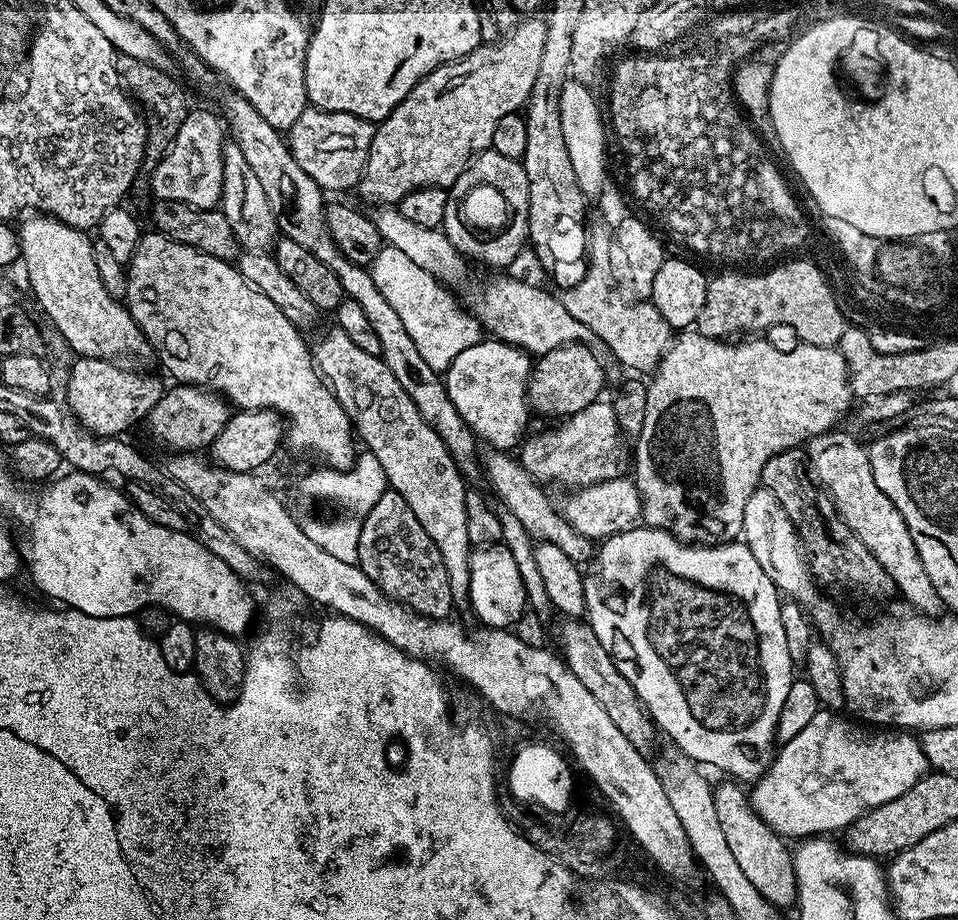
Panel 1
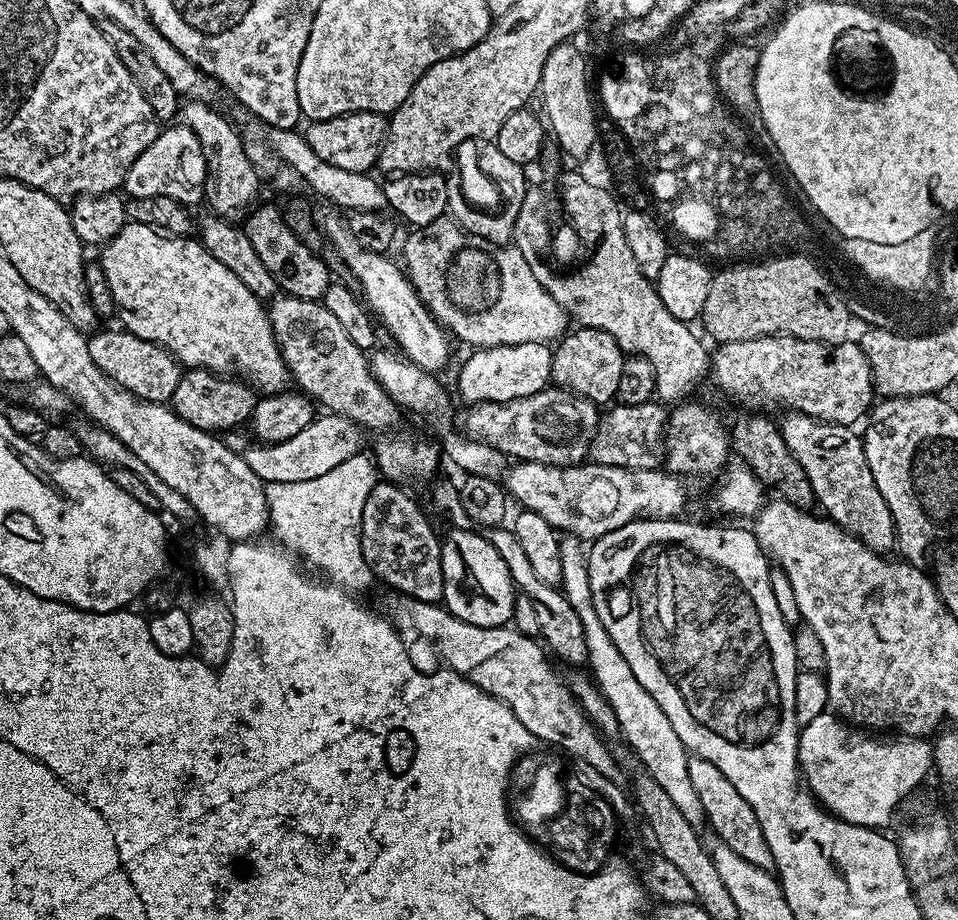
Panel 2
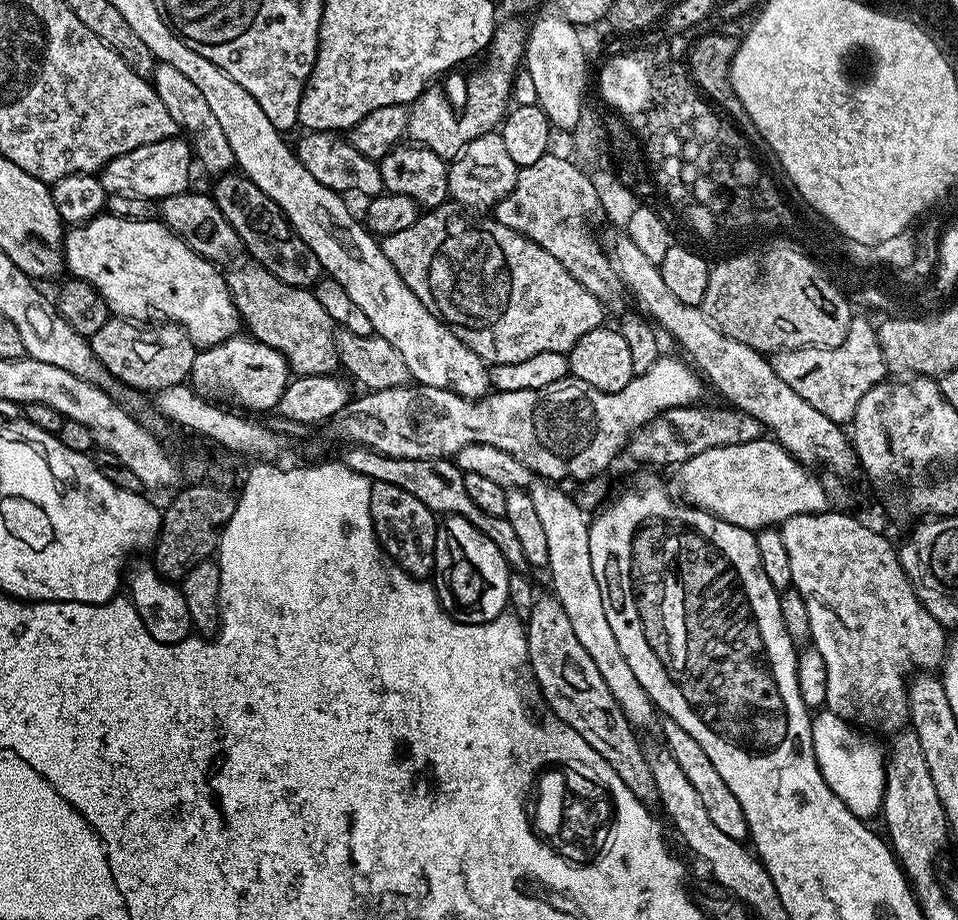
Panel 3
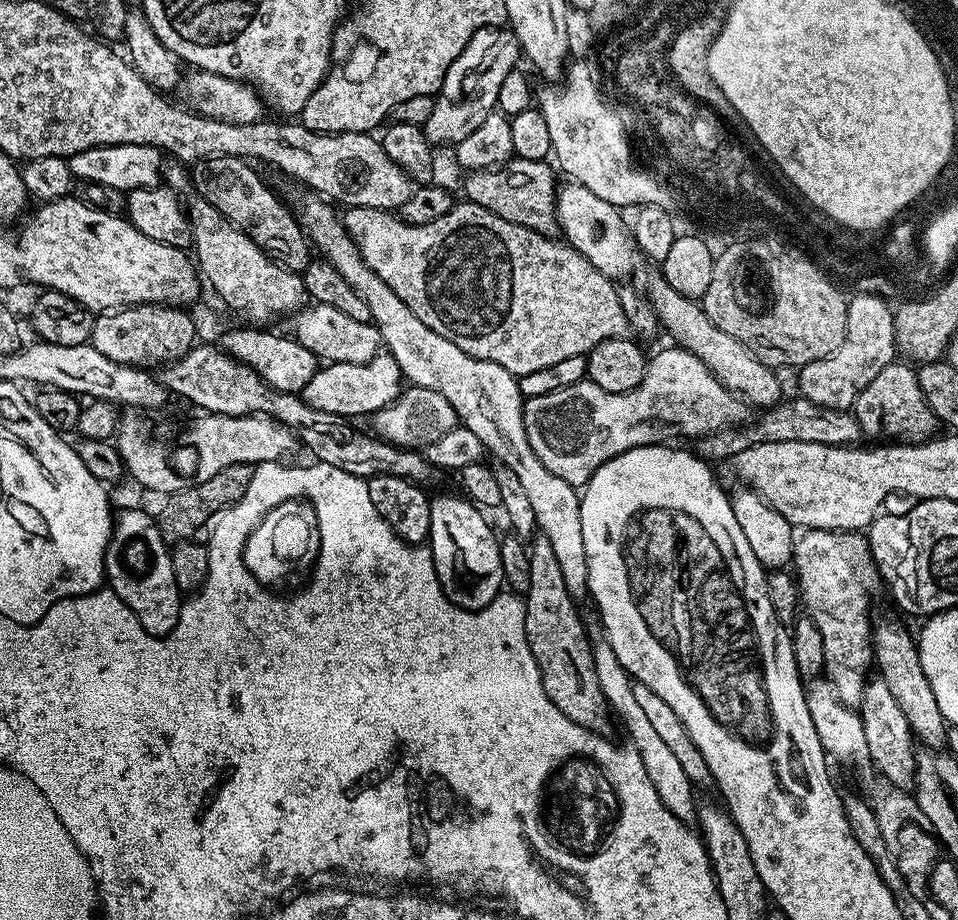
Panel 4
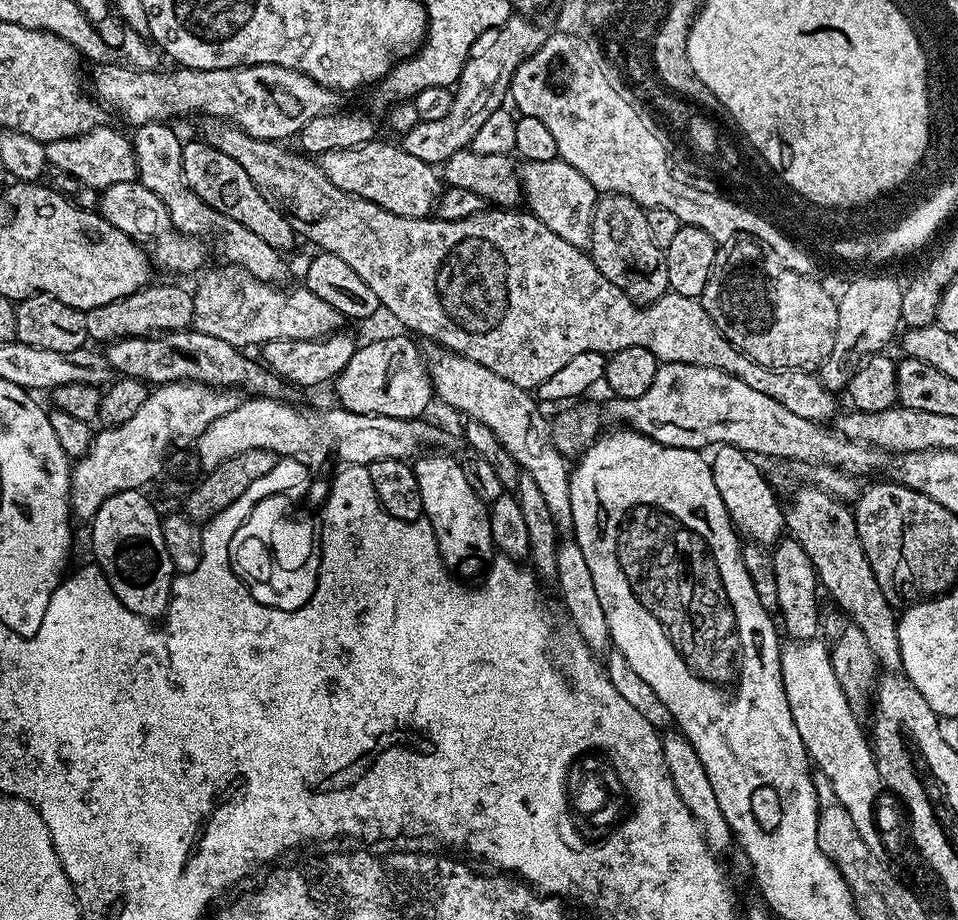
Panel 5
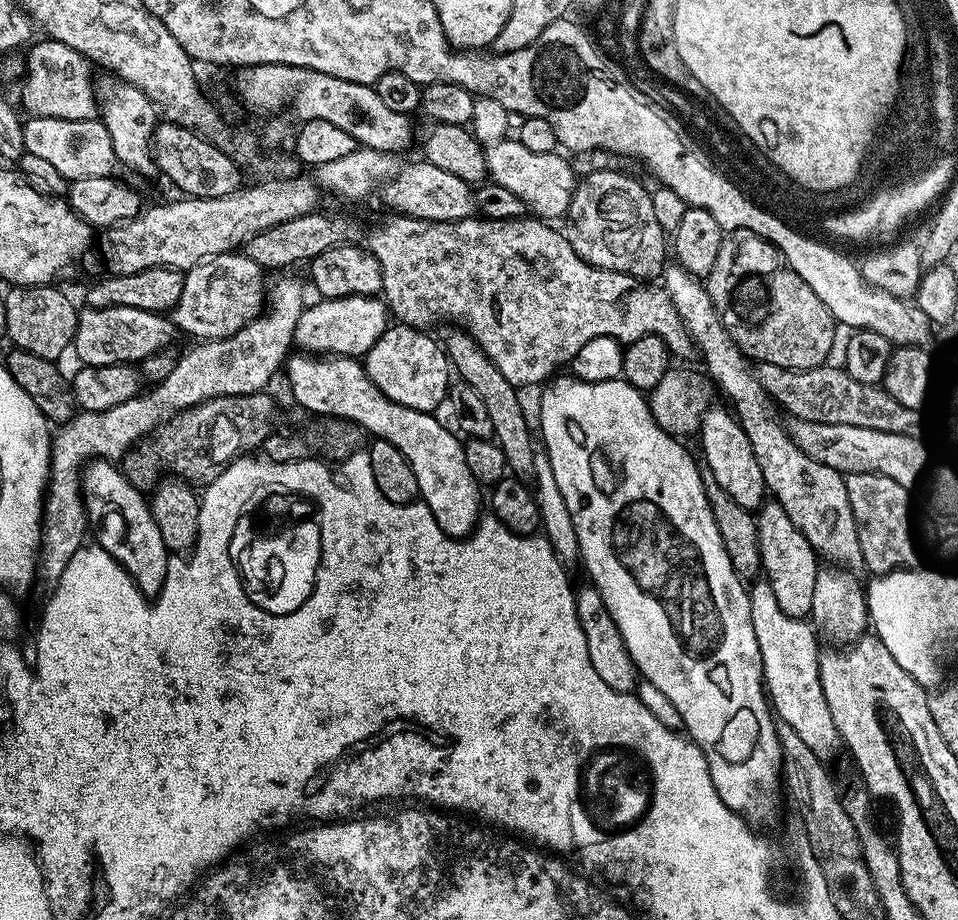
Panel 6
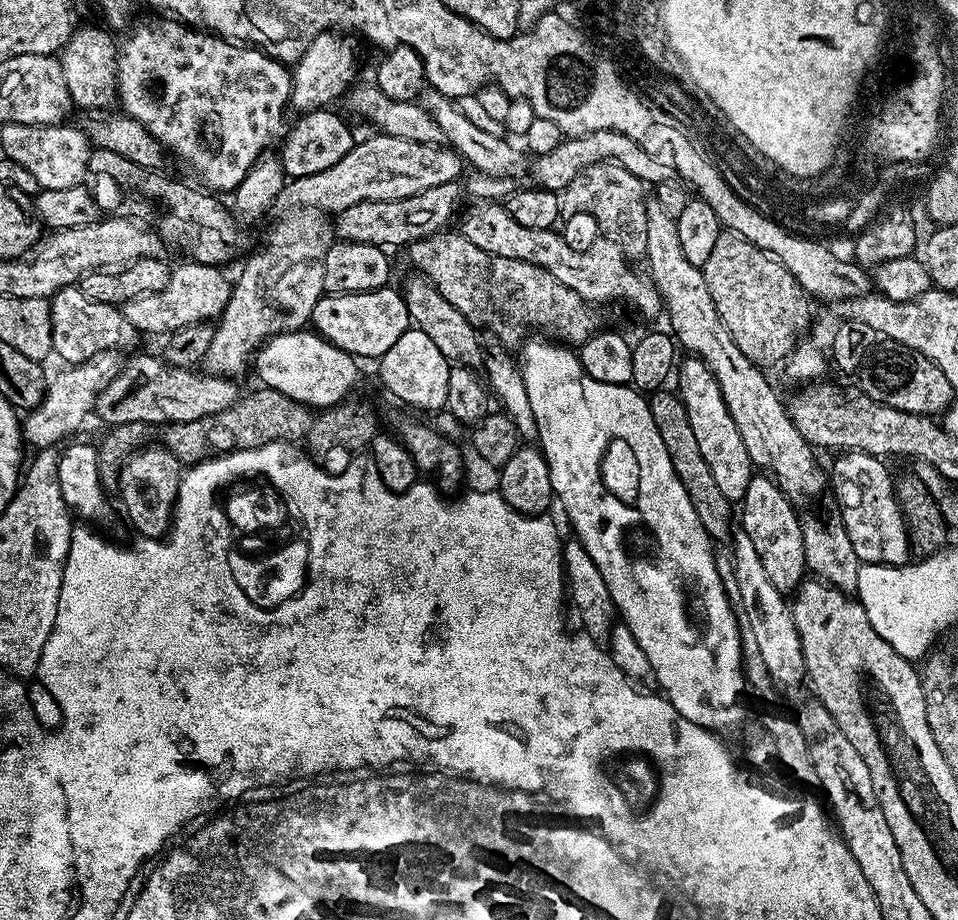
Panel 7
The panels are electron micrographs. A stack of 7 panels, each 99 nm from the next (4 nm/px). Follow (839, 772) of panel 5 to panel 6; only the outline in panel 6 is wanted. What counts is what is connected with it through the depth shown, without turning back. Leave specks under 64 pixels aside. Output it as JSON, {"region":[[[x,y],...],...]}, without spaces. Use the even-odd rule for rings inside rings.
{"region":[[[760,578],[751,585],[748,593],[750,598],[750,622],[754,622],[754,634],[758,638],[758,650],[762,654],[764,663],[764,687],[766,695],[779,719],[785,720],[794,728],[810,750],[821,758],[827,758],[837,747],[841,747],[842,739],[834,726],[834,718],[830,714],[830,706],[826,706],[826,694],[822,690],[820,681],[820,653],[821,645],[816,645],[818,632],[807,619],[794,620],[782,614],[778,601],[774,598],[774,590],[770,590],[767,579]]]}

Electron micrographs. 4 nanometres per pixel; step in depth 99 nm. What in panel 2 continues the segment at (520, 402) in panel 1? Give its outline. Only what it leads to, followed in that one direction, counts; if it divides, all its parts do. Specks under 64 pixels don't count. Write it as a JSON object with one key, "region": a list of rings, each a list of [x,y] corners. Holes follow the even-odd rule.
{"region":[[[522,342],[514,346],[478,348],[471,354],[473,356],[461,366],[460,377],[456,380],[465,405],[501,404],[538,394],[543,388],[549,387],[553,349],[548,344]]]}

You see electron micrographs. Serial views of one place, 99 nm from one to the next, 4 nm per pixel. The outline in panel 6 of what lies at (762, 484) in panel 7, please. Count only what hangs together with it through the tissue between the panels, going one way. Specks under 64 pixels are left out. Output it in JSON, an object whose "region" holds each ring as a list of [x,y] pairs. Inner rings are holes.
{"region":[[[768,502],[759,509],[756,516],[756,533],[758,534],[758,550],[760,551],[760,567],[766,577],[770,590],[774,590],[774,598],[782,614],[794,620],[811,617],[814,606],[814,578],[818,567],[818,557],[810,542],[790,518],[786,518],[786,510],[775,502]]]}

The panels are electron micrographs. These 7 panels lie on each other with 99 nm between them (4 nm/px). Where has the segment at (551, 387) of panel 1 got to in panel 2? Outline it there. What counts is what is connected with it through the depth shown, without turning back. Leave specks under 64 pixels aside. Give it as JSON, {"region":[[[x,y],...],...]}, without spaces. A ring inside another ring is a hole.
{"region":[[[583,326],[575,330],[569,331],[555,345],[552,354],[551,383],[555,387],[566,388],[569,392],[577,392],[579,396],[593,400],[598,406],[611,405],[617,399],[616,391],[618,381],[622,378],[626,354],[618,346],[618,342],[614,342],[614,338],[610,338],[610,334],[602,330]]]}

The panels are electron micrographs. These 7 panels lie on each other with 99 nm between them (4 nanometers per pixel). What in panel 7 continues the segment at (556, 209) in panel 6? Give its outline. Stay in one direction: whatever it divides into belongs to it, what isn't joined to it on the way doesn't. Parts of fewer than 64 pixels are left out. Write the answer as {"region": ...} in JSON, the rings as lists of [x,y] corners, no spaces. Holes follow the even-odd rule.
{"region":[[[428,86],[419,93],[418,103],[432,115],[434,122],[438,123],[444,140],[460,153],[461,159],[467,165],[472,164],[477,173],[494,177],[516,178],[516,175],[527,171],[528,158],[525,151],[521,147],[516,148],[510,144],[508,142],[510,140],[505,137],[488,134],[486,130],[479,129],[466,118],[466,114],[457,110],[453,97],[443,96],[437,88]]]}

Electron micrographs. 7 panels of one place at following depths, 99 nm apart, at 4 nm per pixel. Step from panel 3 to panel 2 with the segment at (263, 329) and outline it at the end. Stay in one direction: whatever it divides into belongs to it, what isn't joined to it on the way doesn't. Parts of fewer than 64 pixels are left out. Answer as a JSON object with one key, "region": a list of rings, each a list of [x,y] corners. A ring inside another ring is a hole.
{"region":[[[280,294],[267,305],[266,309],[284,365],[287,366],[289,375],[299,391],[331,415],[350,418],[364,430],[373,428],[376,432],[384,432],[392,429],[399,422],[400,416],[402,417],[401,409],[374,378],[372,365],[365,349],[354,346],[354,342],[350,342],[345,328],[330,315],[330,310],[326,310],[324,303]]]}

